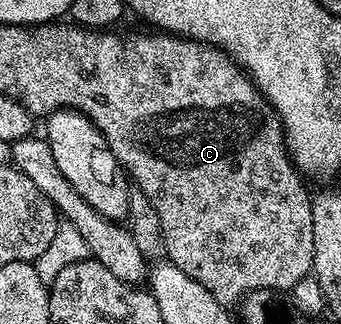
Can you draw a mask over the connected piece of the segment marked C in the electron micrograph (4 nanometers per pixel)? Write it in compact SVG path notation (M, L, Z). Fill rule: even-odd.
M86 27L74 28L74 41L80 41L80 49L84 47L84 43L88 43L86 47L90 51L86 51L86 55L92 55L86 57L84 65L88 73L84 79L80 79L80 91L74 95L74 99L70 99L69 107L65 103L52 103L52 107L48 107L48 116L56 111L77 111L97 127L108 142L108 148L124 168L127 178L134 184L135 190L142 192L158 212L158 221L162 221L162 233L166 236L167 262L182 269L186 277L198 281L202 289L212 294L214 301L232 305L235 299L236 302L243 300L245 295L250 295L253 291L291 292L292 288L298 285L298 281L309 278L312 270L314 221L312 199L300 180L301 172L292 162L287 146L284 146L284 127L280 124L280 117L275 109L266 102L263 95L257 93L255 84L236 62L217 47L209 47L183 37L173 37L167 33L156 33L153 39L148 35L140 35L137 39L124 40L112 34L116 33L108 29L89 31Z

